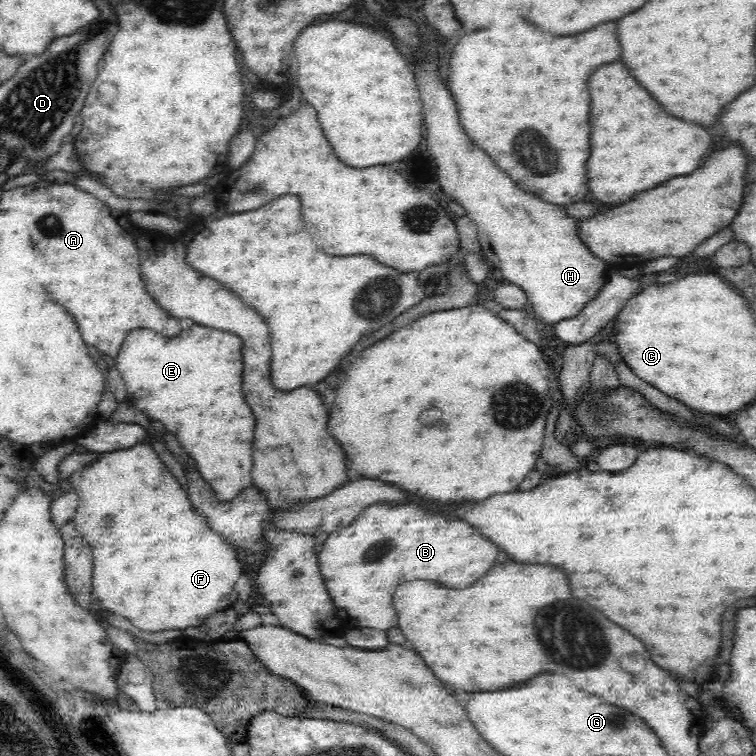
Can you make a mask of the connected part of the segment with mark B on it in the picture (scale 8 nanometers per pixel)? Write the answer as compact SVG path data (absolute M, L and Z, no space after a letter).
M376 502L376 506L364 508L352 522L352 526L334 530L328 536L320 552L320 570L340 618L350 618L352 624L362 628L366 626L388 630L398 626L398 616L392 610L390 602L396 586L402 580L422 578L440 582L448 588L464 588L486 574L486 570L496 562L496 554L496 546L492 546L492 542L488 542L484 534L476 534L476 530L472 530L468 522L460 522L456 518L440 518L440 514L424 514L420 506L388 506L388 502Z

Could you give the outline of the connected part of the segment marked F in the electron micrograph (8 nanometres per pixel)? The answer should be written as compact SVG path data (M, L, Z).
M139 444L129 446L127 449L113 450L112 452L99 453L98 458L90 463L81 471L76 471L68 478L72 484L72 490L76 491L79 497L79 504L73 519L76 531L84 538L94 554L94 592L100 600L100 604L106 610L112 610L120 616L125 616L132 621L134 626L142 630L150 632L160 632L160 630L168 630L168 628L188 628L188 626L200 626L212 613L218 613L218 610L224 610L228 607L232 608L232 602L237 600L238 594L234 590L234 584L242 574L243 562L236 555L236 550L217 534L214 530L208 528L206 520L200 518L200 514L196 514L196 510L192 508L186 490L180 486L180 482L176 480L176 476L172 476L172 472L164 466L164 462L158 458L158 454L152 450L152 446Z

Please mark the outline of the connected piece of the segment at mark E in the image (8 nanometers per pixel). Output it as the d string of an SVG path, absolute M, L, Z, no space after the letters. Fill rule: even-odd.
M196 324L176 338L162 338L154 330L134 330L128 334L116 358L116 368L122 372L126 382L126 398L144 414L160 420L170 432L180 438L180 444L194 458L200 474L208 480L209 488L216 493L216 500L234 502L252 484L252 438L256 420L248 402L244 400L240 386L240 370L244 370L244 362L240 362L242 342L230 334L232 333Z

